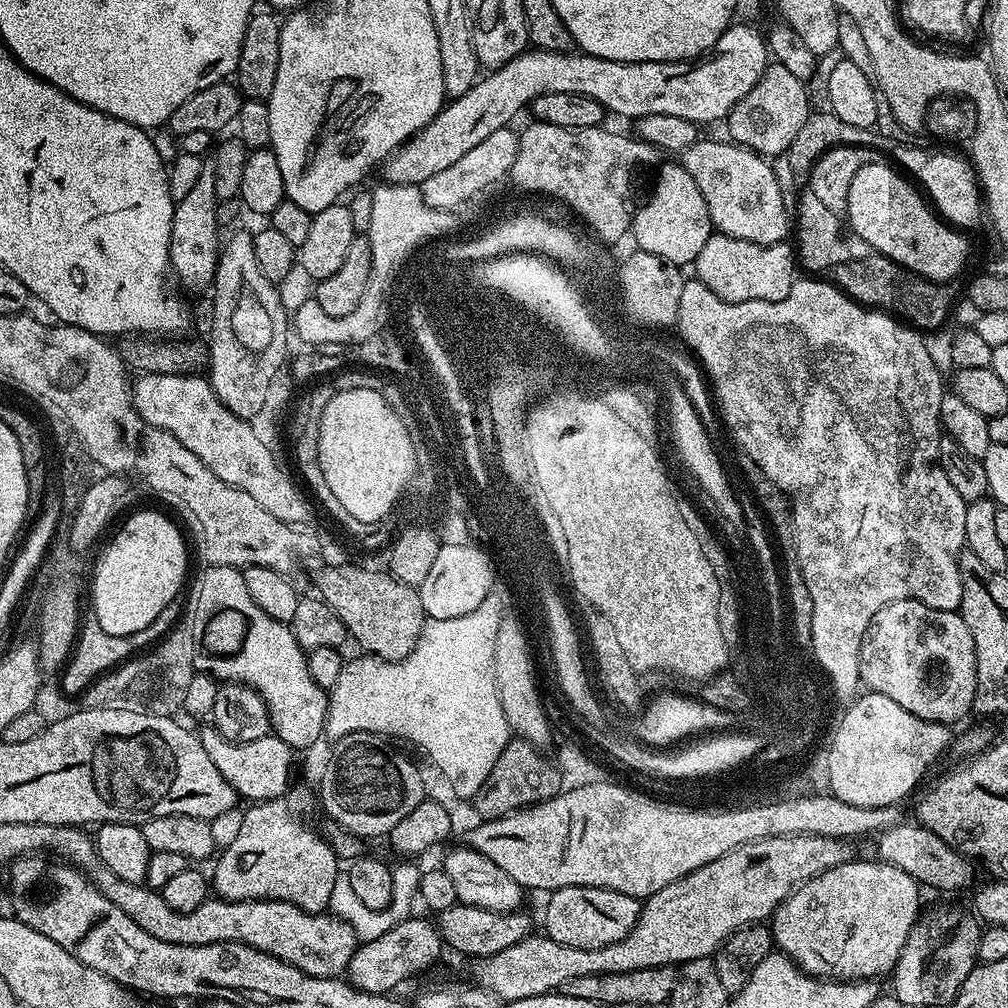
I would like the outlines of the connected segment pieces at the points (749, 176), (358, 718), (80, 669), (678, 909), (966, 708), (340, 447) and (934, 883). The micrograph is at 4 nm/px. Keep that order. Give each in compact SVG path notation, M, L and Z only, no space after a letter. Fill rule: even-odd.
M697 139L694 146L678 156L679 163L684 165L690 178L694 178L697 183L698 190L702 190L702 198L706 198L706 210L710 210L713 229L730 238L742 238L755 244L785 243L790 236L790 208L784 205L784 192L780 189L780 180L775 170L768 165L771 163L751 148L743 148L738 143L724 140Z
M493 594L486 597L478 610L470 610L470 614L462 614L462 618L428 620L411 656L387 665L388 688L384 684L376 688L378 661L375 656L360 654L357 660L349 659L342 674L338 674L338 682L330 689L324 736L332 742L358 731L375 732L385 738L405 736L424 751L427 759L438 764L439 769L450 778L455 793L464 801L471 801L478 794L482 782L486 782L490 770L494 770L498 754L502 754L510 739L510 729L504 725L492 681L492 643L499 614L500 603ZM376 700L380 704L388 700L385 716L376 716Z
M175 599L166 606L162 606L162 614L158 614L158 618L154 618L154 622L150 622L150 626L146 626L146 630L138 630L129 636L106 634L106 630L102 630L102 626L96 621L95 615L88 614L85 620L83 617L82 623L78 628L75 645L62 669L65 694L79 697L93 680L100 679L105 672L112 671L117 664L124 663L125 660L163 640L181 619L180 603L179 599Z
M779 836L746 842L722 854L722 858L686 874L681 880L670 882L670 886L658 890L658 894L649 896L643 901L638 922L630 930L630 934L626 934L626 938L610 946L582 950L578 946L565 946L555 942L543 934L530 934L514 946L508 946L498 954L481 959L477 981L501 1001L520 1001L522 998L549 995L558 990L562 982L570 982L573 978L582 978L586 974L622 974L663 964L679 966L694 958L711 957L736 931L748 925L759 925L771 918L776 907L793 890L802 887L810 877L844 863L844 848L845 841L829 836Z
M895 600L874 614L862 638L860 682L869 692L894 698L902 710L910 710L910 714L918 718L951 725L952 720L960 720L972 712L976 689L974 638L970 638L970 630L966 630L966 622L960 617L959 611L938 610L920 600Z
M347 389L332 396L320 419L318 454L322 474L326 474L326 486L334 490L334 498L346 506L353 520L361 525L376 526L385 519L383 516L393 515L390 502L396 500L396 492L403 490L404 479L412 473L412 448L406 443L402 422L388 410L382 393L372 389Z
M901 822L879 833L875 837L875 859L884 864L898 866L898 870L906 870L906 874L910 874L910 878L917 880L925 889L937 888L940 892L956 892L959 888L966 887L972 880L973 861L942 838L938 838L938 834L921 828L919 823L911 823Z

